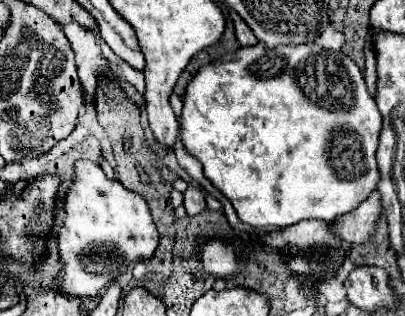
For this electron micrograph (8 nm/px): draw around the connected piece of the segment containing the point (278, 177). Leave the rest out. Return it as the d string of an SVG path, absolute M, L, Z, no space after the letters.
M258 43L252 47L240 47L238 51L224 55L224 61L212 61L208 65L202 65L192 77L192 81L186 85L186 91L182 95L180 127L182 127L180 137L184 149L202 163L204 177L234 205L238 219L252 227L288 227L306 219L320 219L332 223L340 215L356 209L376 189L376 183L380 179L376 165L376 147L378 147L382 117L376 107L376 101L368 95L364 77L358 65L348 55L326 51L316 43L278 45L276 49L264 49L264 45Z

